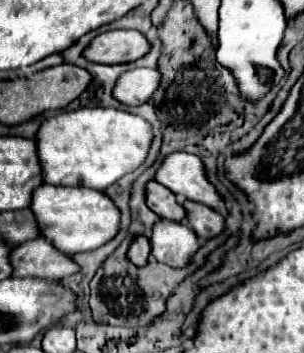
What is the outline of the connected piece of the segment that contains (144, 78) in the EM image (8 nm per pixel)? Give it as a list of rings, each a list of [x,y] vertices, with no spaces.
[[[131,69],[119,77],[113,95],[125,105],[143,105],[151,101],[159,85],[161,85],[159,69]]]

